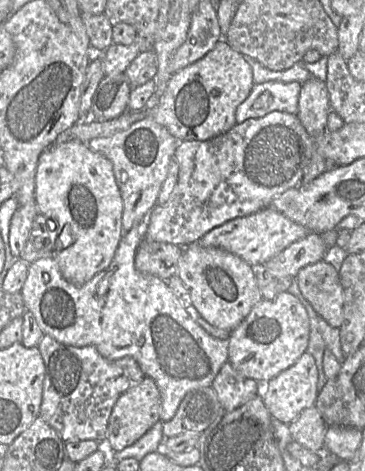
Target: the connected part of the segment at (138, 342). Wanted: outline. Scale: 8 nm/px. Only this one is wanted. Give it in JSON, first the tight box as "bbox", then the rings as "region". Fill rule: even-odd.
{"bbox":[20,218,228,422],"region":[[[147,218],[134,225],[128,232],[124,232],[108,268],[96,274],[84,285],[76,286],[68,282],[62,276],[54,257],[47,256],[29,264],[28,275],[20,293],[26,310],[35,316],[44,334],[65,345],[94,346],[109,360],[133,358],[145,376],[155,381],[161,395],[160,420],[167,422],[174,417],[188,392],[212,387],[216,375],[228,361],[228,339],[222,340],[209,335],[195,322],[165,280],[140,273],[135,268],[135,255],[145,237],[146,228]],[[44,273],[50,276],[47,283],[43,280]]]}

